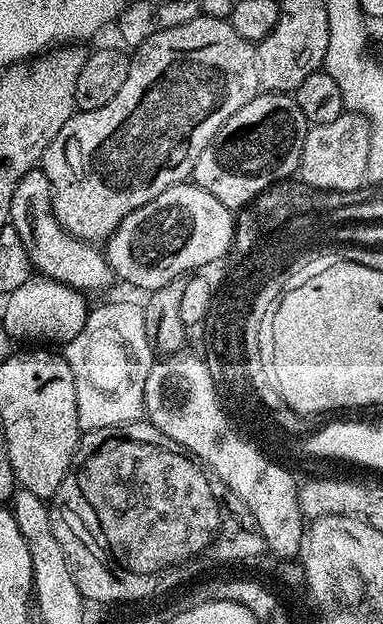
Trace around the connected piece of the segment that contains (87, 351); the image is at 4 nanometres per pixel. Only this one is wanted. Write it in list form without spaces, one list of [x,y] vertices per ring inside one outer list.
[[[109,301],[98,309],[90,308],[85,326],[79,331],[79,335],[63,345],[63,356],[71,367],[71,375],[75,379],[77,421],[82,430],[130,425],[132,421],[140,421],[145,417],[143,387],[147,381],[147,371],[151,371],[155,360],[155,346],[147,335],[145,310],[140,304]]]

